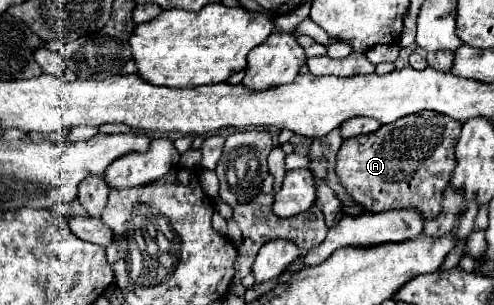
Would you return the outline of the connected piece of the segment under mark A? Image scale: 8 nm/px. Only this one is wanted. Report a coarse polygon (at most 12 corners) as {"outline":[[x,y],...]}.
{"outline":[[426,110],[346,138],[368,212],[442,212],[462,124]]}

